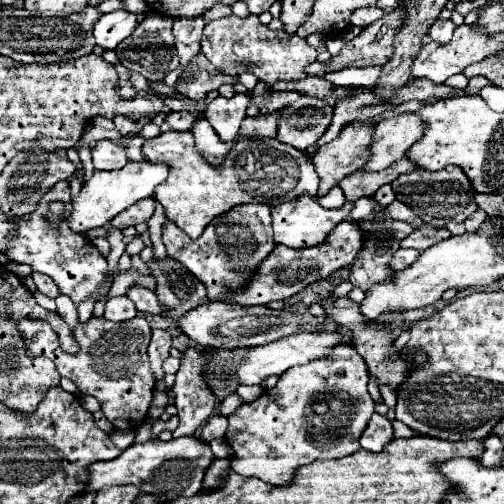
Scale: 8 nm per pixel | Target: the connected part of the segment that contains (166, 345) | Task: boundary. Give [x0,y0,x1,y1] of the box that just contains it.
[149,329,171,379]

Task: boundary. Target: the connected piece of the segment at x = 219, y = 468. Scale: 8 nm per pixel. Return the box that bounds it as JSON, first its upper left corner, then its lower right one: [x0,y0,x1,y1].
[203,459,229,489]

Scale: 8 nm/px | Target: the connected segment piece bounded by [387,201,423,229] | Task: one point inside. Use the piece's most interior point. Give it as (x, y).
(396, 210)

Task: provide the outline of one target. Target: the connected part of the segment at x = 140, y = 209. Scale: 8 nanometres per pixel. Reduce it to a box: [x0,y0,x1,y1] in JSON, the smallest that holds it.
[111,199,155,231]

